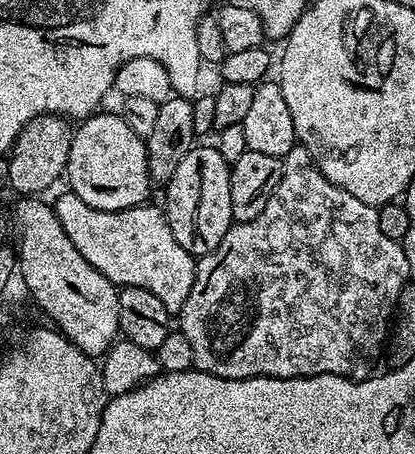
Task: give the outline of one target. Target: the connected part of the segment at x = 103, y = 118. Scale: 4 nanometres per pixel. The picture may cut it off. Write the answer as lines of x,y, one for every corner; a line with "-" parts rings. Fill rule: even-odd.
94,112
73,129
71,151
67,155
65,177
68,188
83,203
99,211
123,211
150,200
149,160
145,138
135,135
116,112

